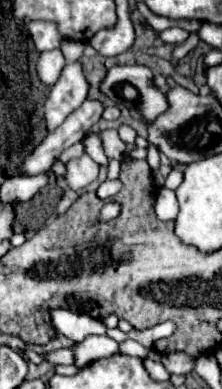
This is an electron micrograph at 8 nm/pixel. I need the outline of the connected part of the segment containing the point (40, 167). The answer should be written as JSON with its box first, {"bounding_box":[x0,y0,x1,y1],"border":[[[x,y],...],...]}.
{"bounding_box":[24,99,104,175],"border":[[[98,99],[84,101],[84,105],[80,105],[80,109],[70,113],[68,119],[56,131],[48,133],[48,137],[32,151],[32,155],[26,157],[24,173],[38,175],[38,173],[50,169],[58,161],[58,157],[64,149],[78,143],[84,137],[84,133],[94,123],[98,123],[98,119],[102,117],[102,111],[104,111],[102,101],[98,101]]]}

